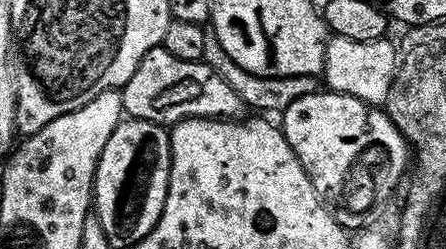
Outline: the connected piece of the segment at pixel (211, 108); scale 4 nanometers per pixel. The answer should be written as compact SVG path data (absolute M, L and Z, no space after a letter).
M162 45L148 51L121 91L123 111L131 118L149 122L173 124L185 118L238 120L248 110L245 100L208 63L176 60Z

